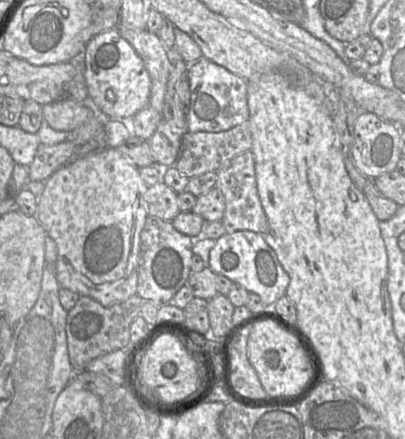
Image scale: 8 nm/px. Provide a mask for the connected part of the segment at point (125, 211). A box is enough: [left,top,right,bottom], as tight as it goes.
[36,147,149,307]

